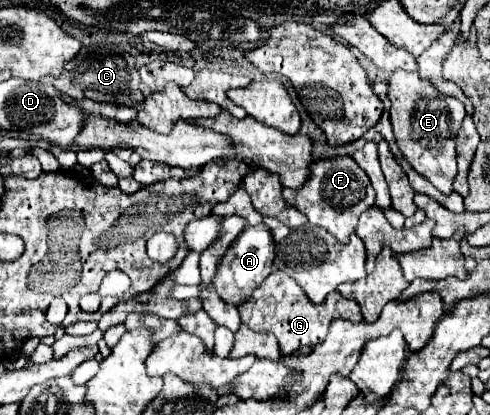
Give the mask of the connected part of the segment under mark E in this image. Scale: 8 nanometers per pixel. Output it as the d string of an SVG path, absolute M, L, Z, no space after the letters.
M395 69L387 79L391 101L391 125L403 157L417 173L423 173L441 193L451 193L451 183L457 175L455 163L455 135L465 117L461 101L441 95L429 81L423 81L415 71Z

